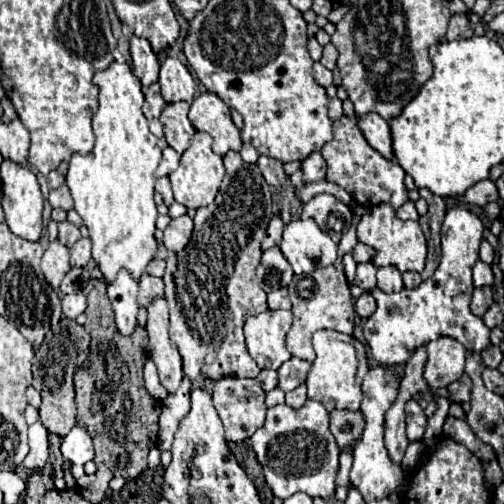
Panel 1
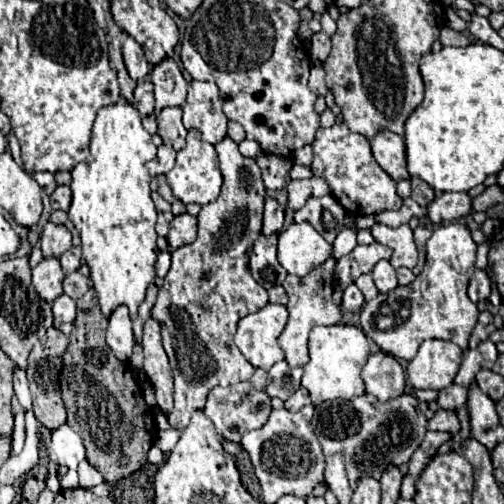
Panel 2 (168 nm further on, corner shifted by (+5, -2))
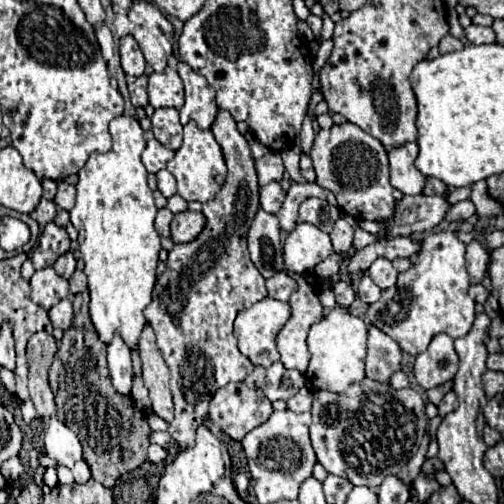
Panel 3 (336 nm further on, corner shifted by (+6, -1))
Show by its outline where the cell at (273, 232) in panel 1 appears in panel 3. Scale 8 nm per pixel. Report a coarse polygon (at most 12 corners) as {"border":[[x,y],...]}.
{"border":[[279,183],[261,189],[261,207],[277,215],[285,193]]}

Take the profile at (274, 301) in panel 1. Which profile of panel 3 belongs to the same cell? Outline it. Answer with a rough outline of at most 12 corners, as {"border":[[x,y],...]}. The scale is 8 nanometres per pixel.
{"border":[[287,271],[267,279],[273,299],[287,301],[297,281]]}

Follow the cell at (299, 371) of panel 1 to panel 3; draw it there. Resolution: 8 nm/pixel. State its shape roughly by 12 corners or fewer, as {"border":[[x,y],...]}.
{"border":[[281,361],[267,369],[263,393],[269,401],[291,399],[305,379]]}

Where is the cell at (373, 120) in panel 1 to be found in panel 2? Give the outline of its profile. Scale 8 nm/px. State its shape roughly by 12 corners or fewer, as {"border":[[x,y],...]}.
{"border":[[402,136],[368,138],[376,162],[398,182],[408,178]]}

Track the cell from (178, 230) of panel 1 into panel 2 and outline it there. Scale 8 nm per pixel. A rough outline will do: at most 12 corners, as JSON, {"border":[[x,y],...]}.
{"border":[[174,216],[168,230],[172,250],[194,242],[198,220]]}

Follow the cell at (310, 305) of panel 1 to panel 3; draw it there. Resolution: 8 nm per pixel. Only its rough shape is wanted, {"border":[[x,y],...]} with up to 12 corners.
{"border":[[297,275],[291,319],[277,335],[281,363],[305,373],[307,331],[323,319],[317,279]]}

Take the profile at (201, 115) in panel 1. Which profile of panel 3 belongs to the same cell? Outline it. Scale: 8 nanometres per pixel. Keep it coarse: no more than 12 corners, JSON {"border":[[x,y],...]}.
{"border":[[177,63],[185,85],[181,123],[209,129],[217,115],[215,89],[187,63]]}

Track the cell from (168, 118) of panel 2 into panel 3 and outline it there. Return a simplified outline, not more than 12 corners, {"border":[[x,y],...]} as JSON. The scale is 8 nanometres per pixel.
{"border":[[155,109],[151,129],[155,139],[179,149],[183,127],[177,109]]}

